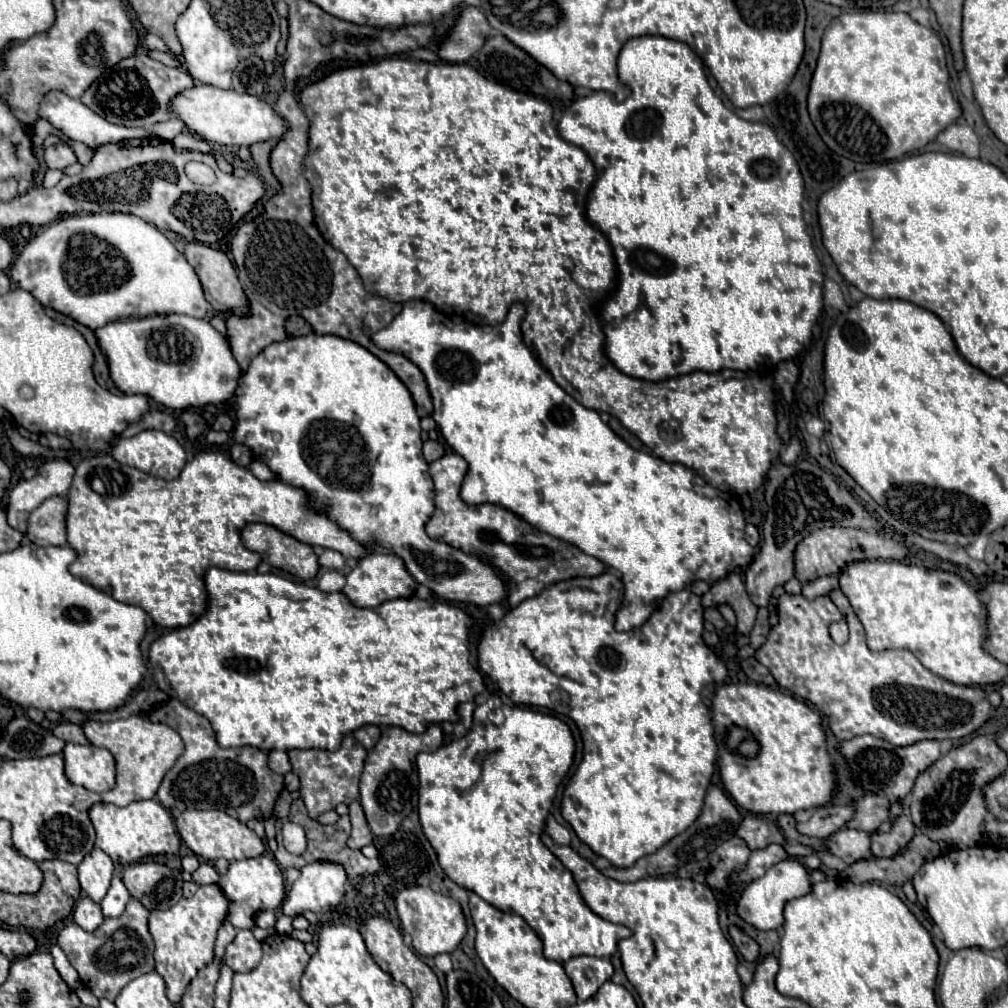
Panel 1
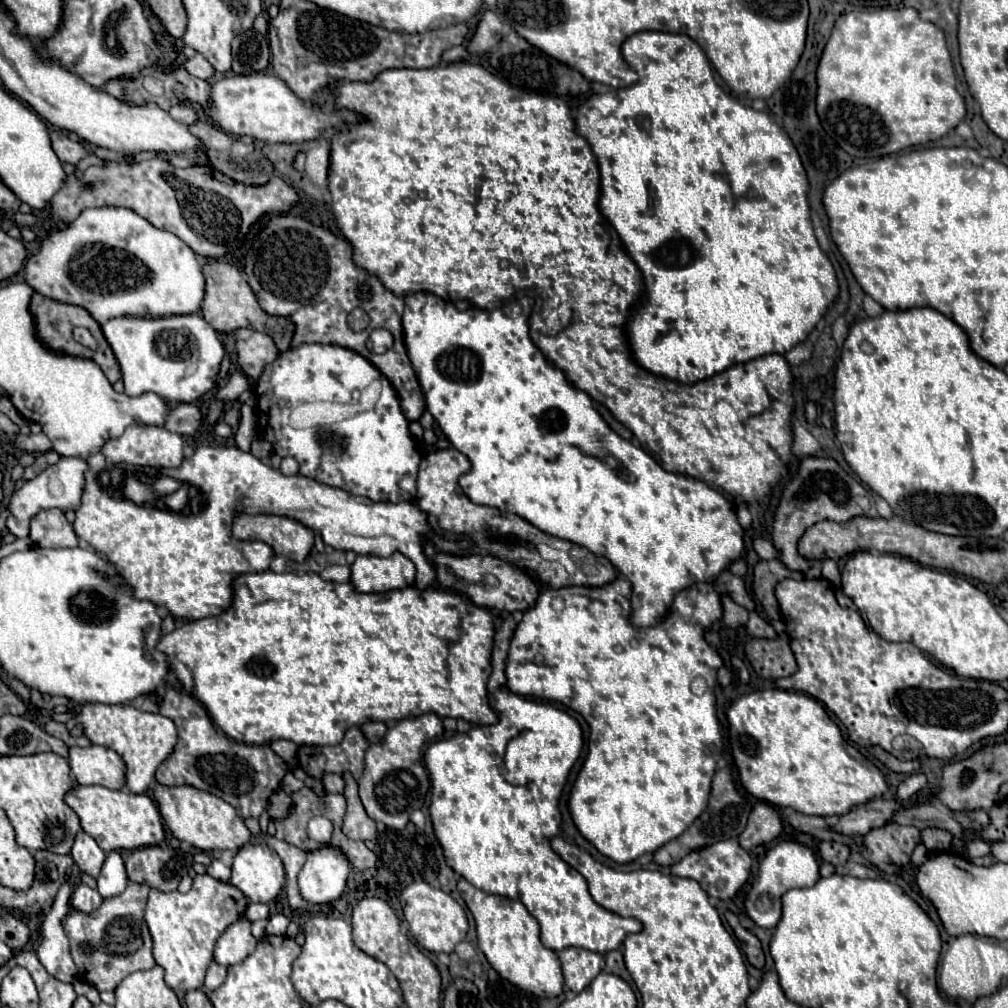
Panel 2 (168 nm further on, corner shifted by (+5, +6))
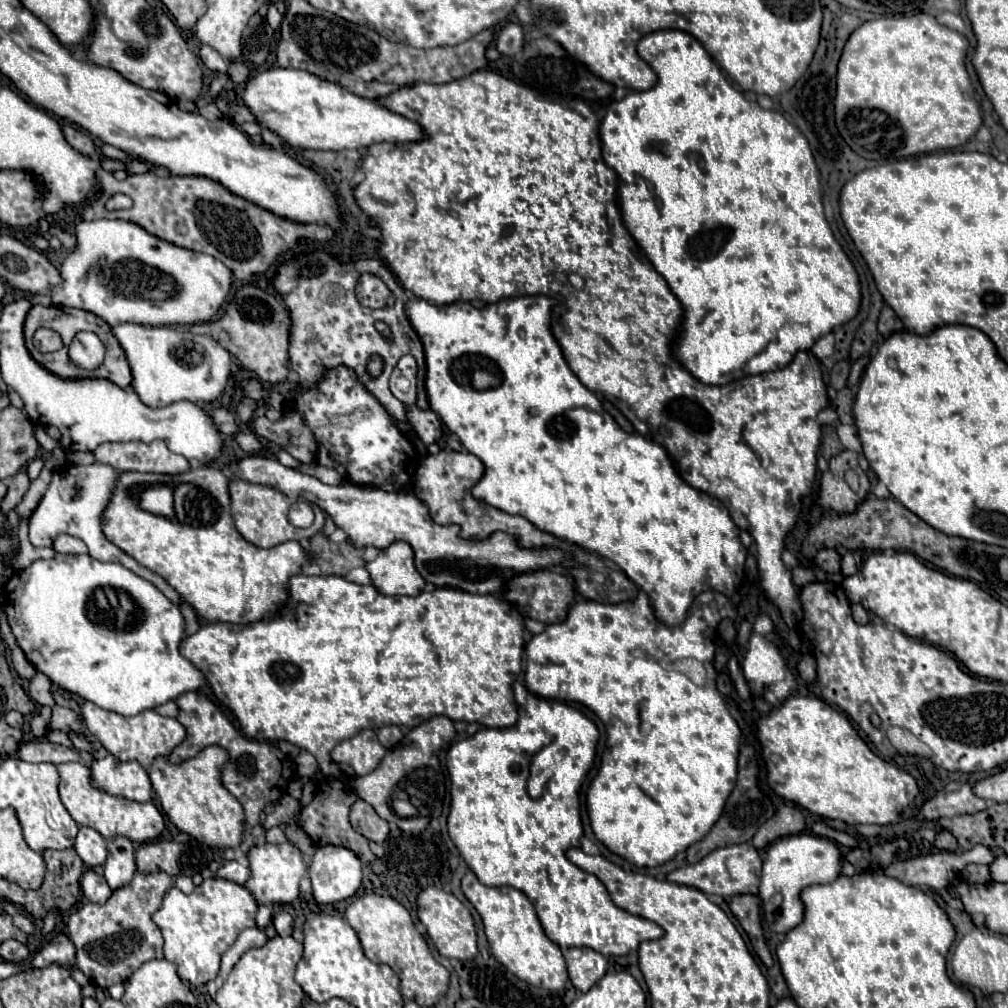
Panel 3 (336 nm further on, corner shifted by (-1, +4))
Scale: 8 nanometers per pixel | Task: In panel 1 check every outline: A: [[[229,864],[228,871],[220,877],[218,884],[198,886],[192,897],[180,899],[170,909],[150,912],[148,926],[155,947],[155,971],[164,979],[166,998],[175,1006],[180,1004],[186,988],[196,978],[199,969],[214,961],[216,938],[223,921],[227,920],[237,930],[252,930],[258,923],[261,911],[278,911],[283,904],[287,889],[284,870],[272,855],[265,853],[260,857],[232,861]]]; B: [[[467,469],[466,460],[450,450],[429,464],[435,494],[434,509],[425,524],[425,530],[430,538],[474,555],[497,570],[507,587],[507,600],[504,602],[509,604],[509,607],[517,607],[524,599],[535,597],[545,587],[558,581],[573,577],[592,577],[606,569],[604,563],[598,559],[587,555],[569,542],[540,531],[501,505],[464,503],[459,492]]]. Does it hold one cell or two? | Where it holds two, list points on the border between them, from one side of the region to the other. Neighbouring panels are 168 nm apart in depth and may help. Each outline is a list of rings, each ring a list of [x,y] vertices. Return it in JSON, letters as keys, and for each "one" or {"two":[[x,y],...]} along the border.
{"A":{"two":[[218,884],[217,886],[228,903],[225,919]]},"B":"one"}

